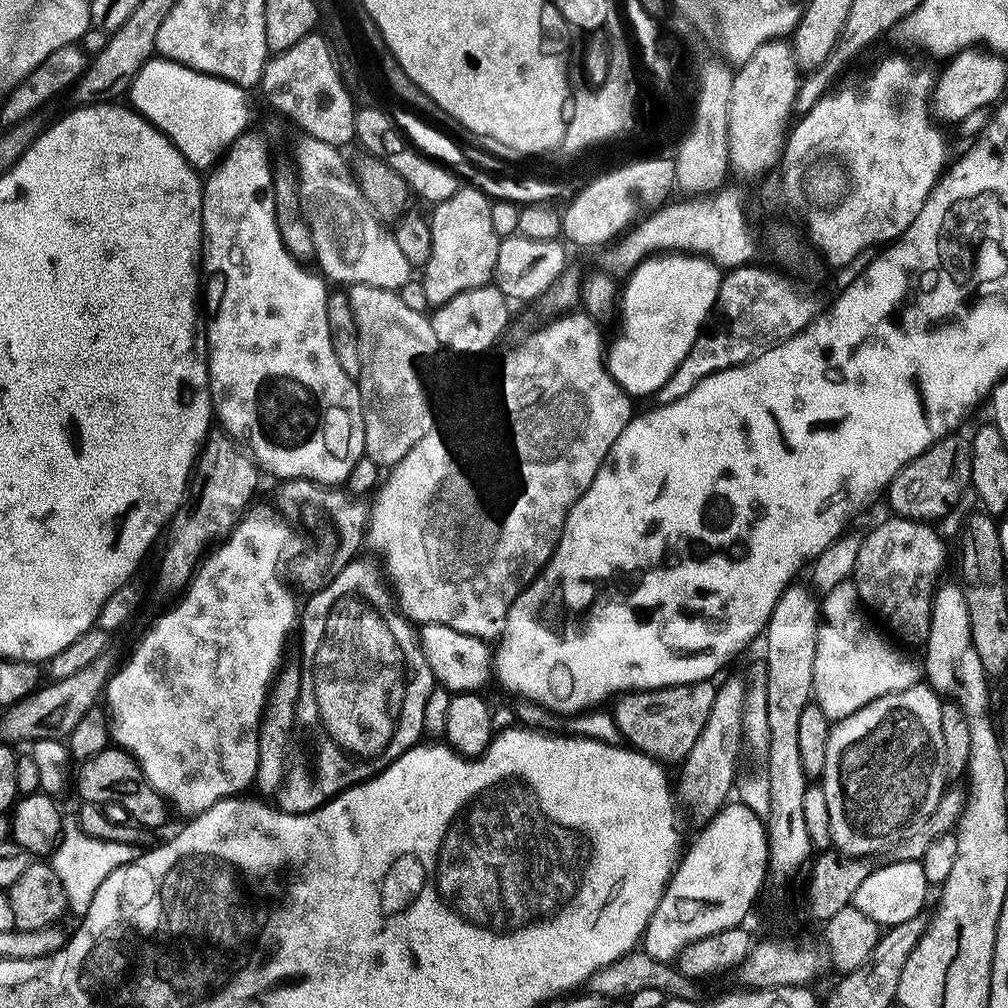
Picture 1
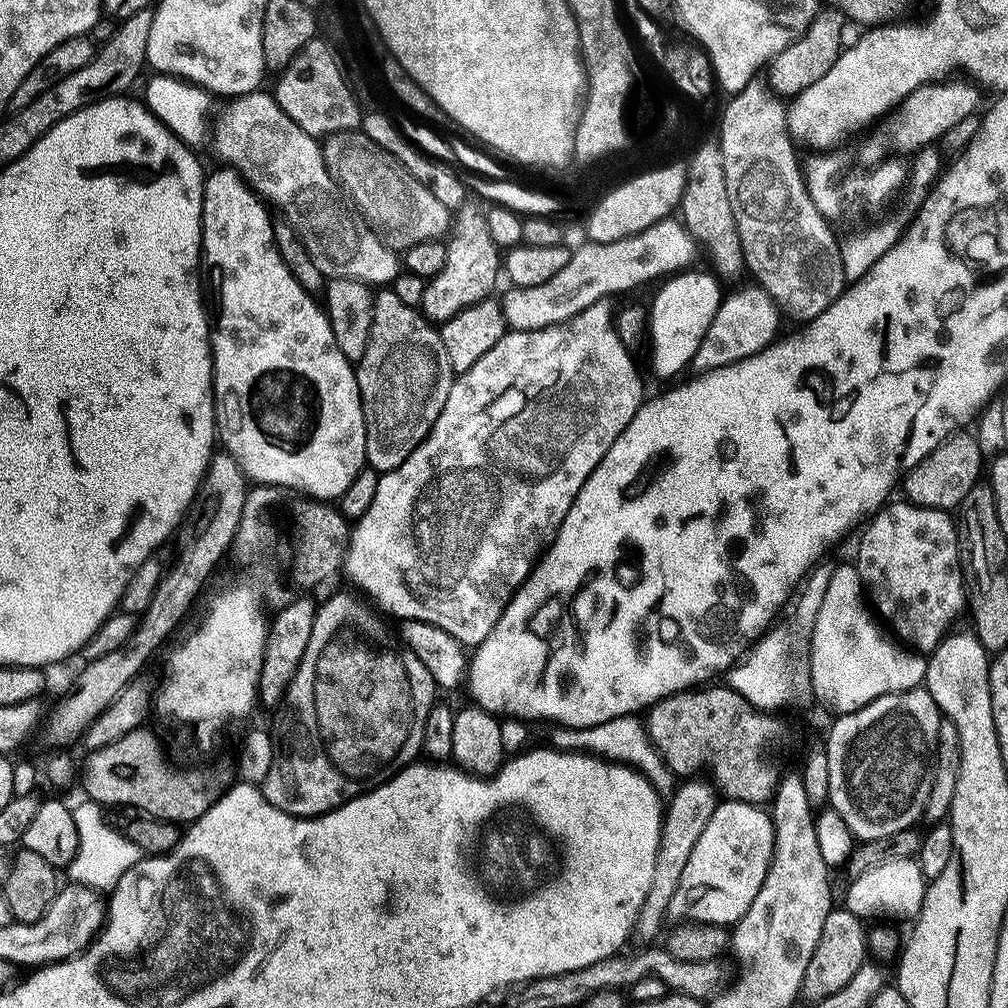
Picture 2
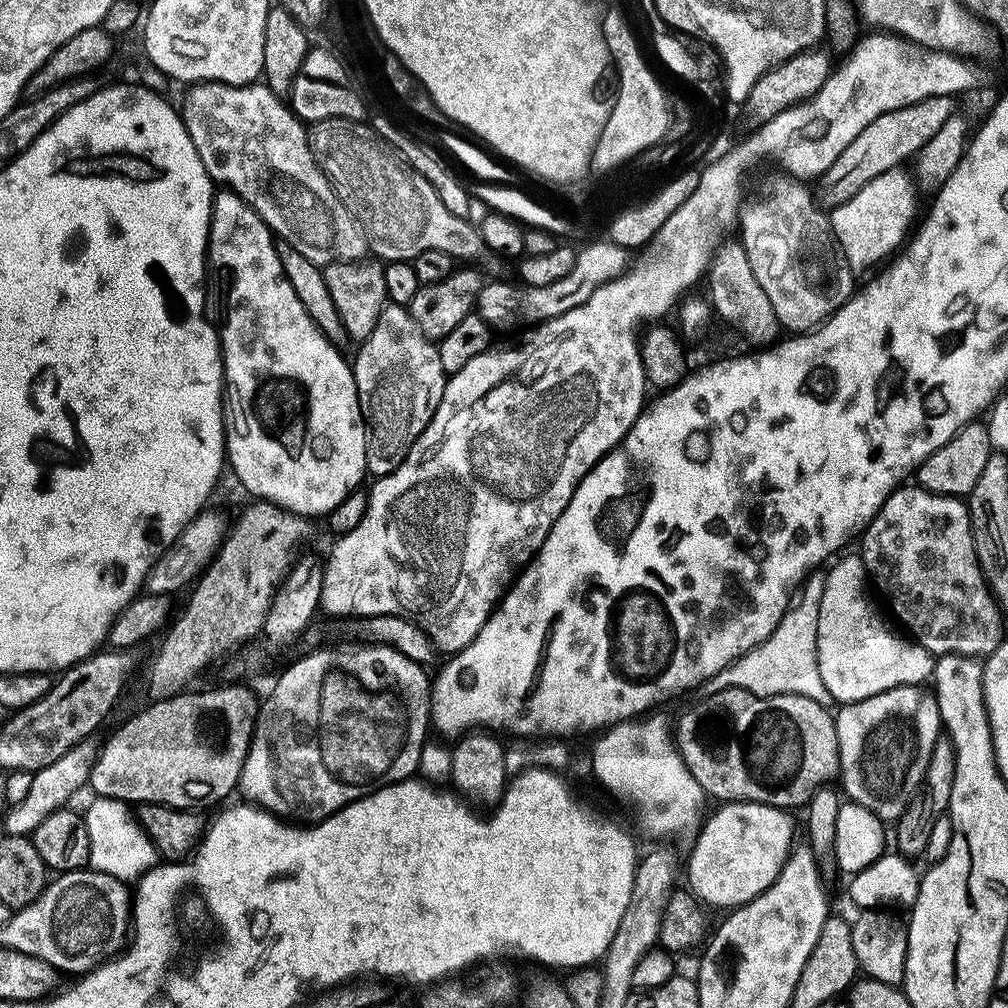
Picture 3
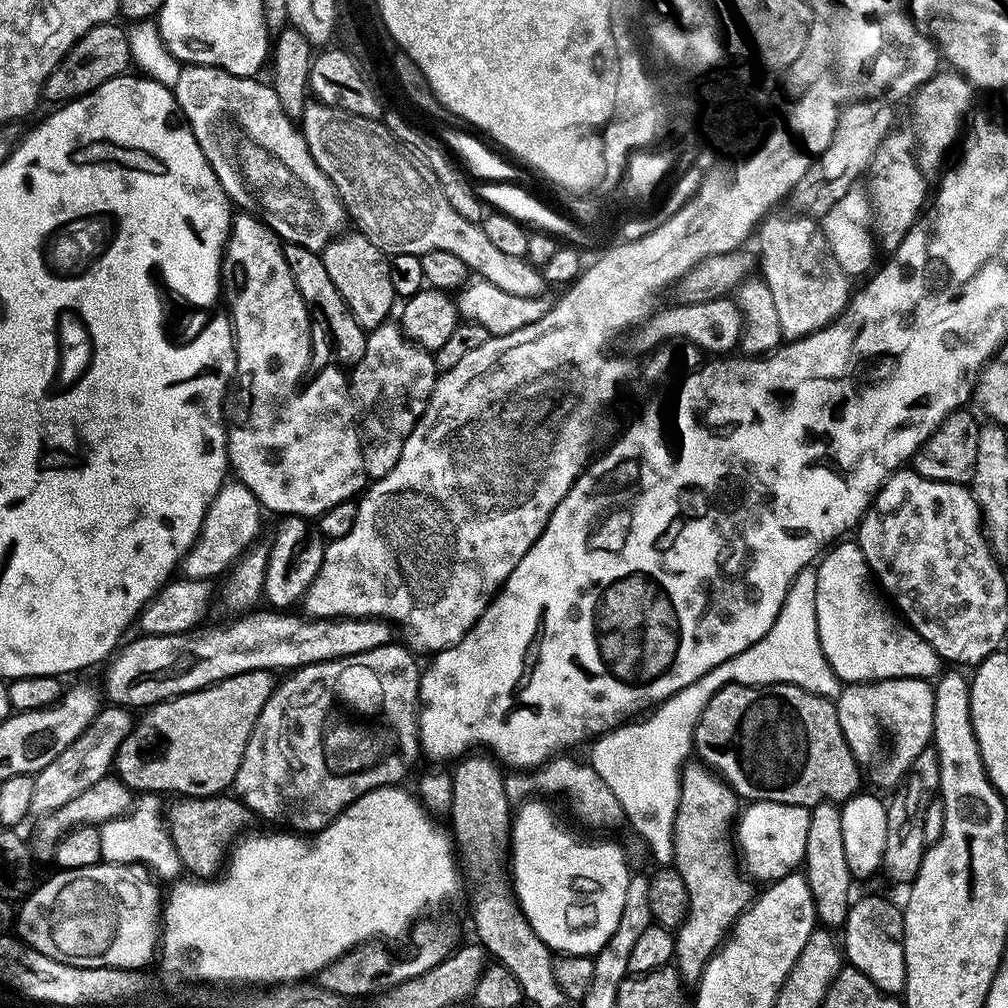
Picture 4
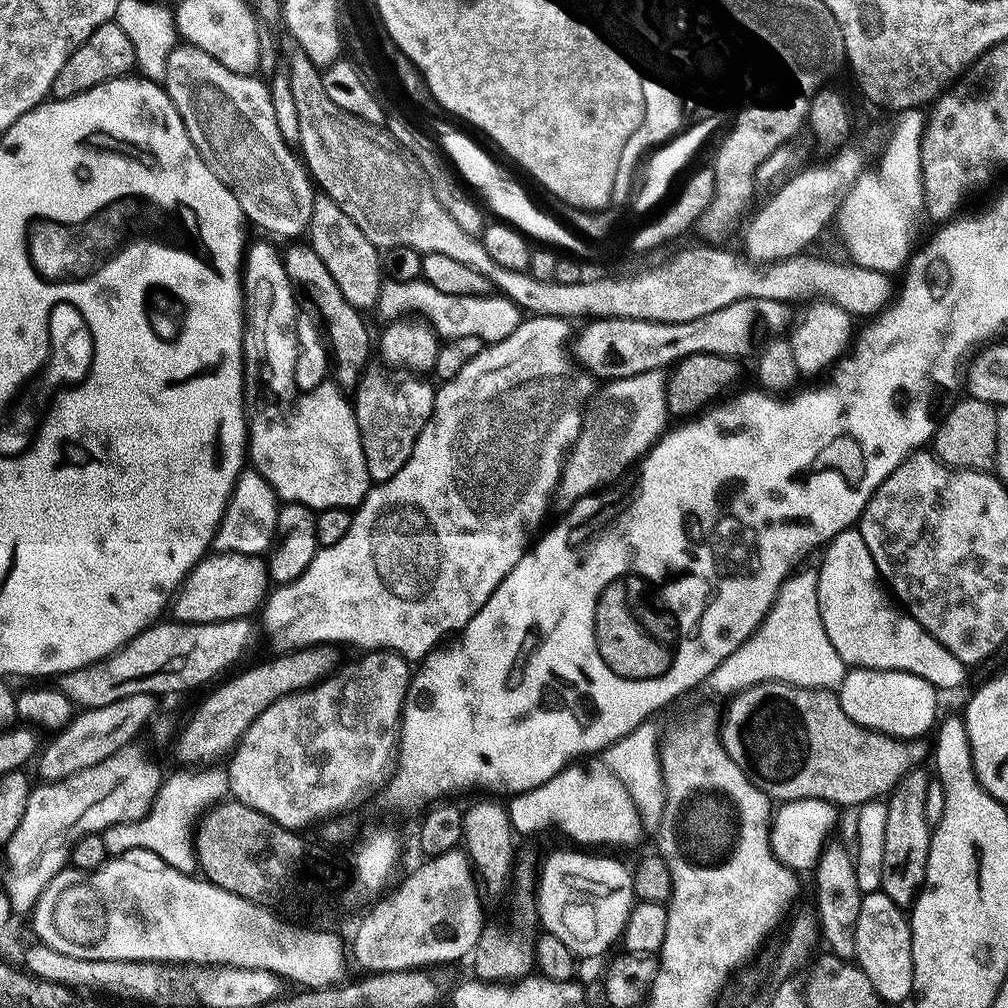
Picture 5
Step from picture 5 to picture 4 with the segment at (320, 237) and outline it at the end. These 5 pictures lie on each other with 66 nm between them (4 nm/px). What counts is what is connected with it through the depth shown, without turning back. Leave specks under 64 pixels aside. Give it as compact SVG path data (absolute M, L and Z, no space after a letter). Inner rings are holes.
M363 246L348 248L345 252L338 252L325 256L322 261L326 283L329 284L330 290L334 290L334 298L338 298L338 302L342 302L342 310L346 310L346 318L350 318L350 322L360 333L367 334L372 332L374 326L378 326L378 322L382 322L382 318L389 315L390 312L388 303L394 298L394 292L388 287L388 265L381 256L374 254L369 248Z

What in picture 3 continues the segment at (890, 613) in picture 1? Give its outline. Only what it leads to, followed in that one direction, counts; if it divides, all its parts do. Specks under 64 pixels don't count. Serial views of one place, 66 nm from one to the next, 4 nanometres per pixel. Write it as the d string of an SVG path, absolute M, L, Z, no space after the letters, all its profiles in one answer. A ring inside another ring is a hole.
M901 486L896 489L896 493L888 499L882 506L882 510L874 518L874 522L863 533L864 552L862 551L862 559L868 570L871 583L874 585L875 591L884 595L884 600L888 603L888 608L904 623L903 631L917 644L920 644L935 658L941 656L971 656L973 658L987 658L994 654L994 650L998 650L998 646L1005 643L1004 636L1004 616L999 604L996 603L996 597L992 591L988 589L988 583L982 572L982 566L978 562L978 554L975 553L974 530L972 529L972 519L970 518L970 510L967 503L963 499L955 496L939 496L926 489L913 486Z

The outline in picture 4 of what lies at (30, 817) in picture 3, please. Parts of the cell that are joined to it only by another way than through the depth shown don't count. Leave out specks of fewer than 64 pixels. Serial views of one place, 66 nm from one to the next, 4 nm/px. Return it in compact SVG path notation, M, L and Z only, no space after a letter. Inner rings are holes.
M108 706L101 710L98 718L94 718L94 722L86 732L62 754L58 754L58 758L54 758L54 762L50 762L46 770L35 776L33 813L41 818L55 812L96 783L109 779L116 763L116 756L122 748L122 742L126 742L133 727L134 716L129 709Z

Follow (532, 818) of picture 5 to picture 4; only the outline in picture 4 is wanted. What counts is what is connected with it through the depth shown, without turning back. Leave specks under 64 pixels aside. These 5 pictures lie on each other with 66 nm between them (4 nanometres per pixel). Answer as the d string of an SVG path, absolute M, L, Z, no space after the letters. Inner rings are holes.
M556 757L548 761L543 768L533 771L531 774L524 772L512 772L505 777L506 795L513 806L522 804L529 799L530 794L548 794L550 796L564 796L568 798L574 808L575 814L588 825L596 828L612 828L623 823L624 810L613 791L606 786L598 773L591 765L575 764L573 757Z

